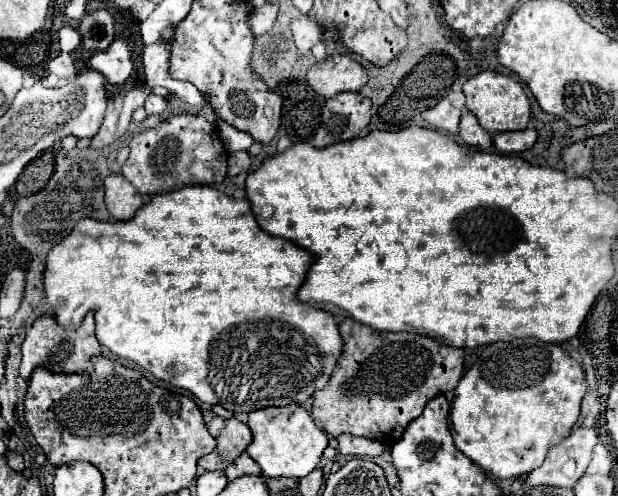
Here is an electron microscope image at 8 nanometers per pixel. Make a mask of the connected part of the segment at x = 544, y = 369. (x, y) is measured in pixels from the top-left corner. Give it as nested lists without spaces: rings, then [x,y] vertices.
[[[519,338],[485,346],[479,360],[465,372],[455,388],[451,408],[451,434],[455,448],[473,460],[485,472],[497,478],[517,478],[541,466],[545,454],[563,442],[581,410],[581,398],[587,390],[585,374],[577,356],[571,356],[557,344],[545,344],[537,338]]]

